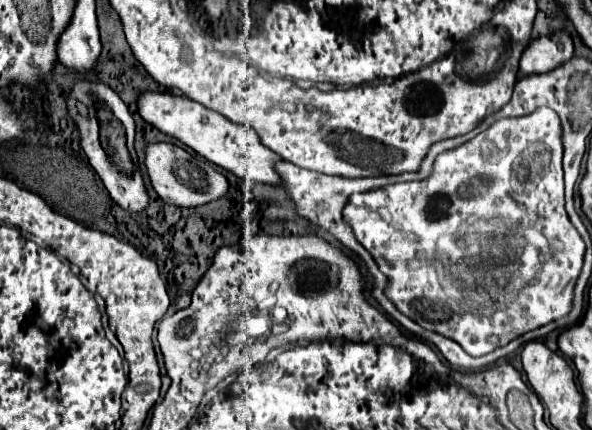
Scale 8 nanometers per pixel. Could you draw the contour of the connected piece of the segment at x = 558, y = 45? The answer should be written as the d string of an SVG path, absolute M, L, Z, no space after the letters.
M565 31L531 41L521 57L517 79L525 75L539 75L545 71L553 71L553 67L567 63L571 57L573 57L573 41Z

